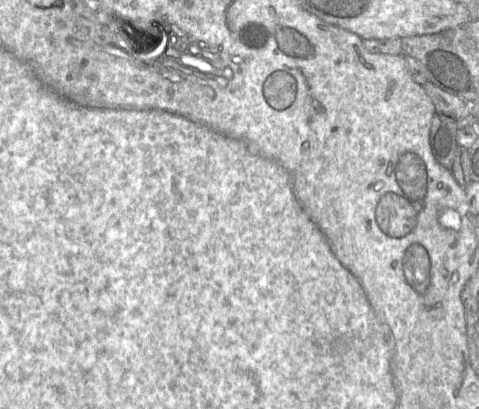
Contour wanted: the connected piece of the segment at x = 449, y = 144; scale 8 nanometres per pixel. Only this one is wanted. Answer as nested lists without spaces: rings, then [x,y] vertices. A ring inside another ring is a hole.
[[[435,114],[431,121],[430,146],[432,153],[442,166],[452,171],[457,151],[456,120],[443,114]]]

